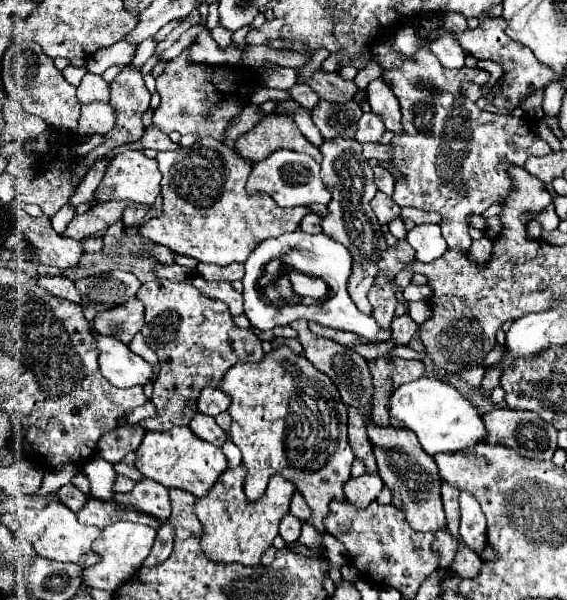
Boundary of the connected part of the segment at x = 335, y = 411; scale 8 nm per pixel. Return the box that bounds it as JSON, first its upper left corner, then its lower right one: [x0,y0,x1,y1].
[221,347,355,529]

